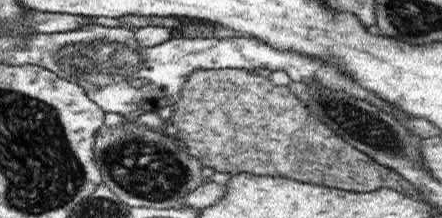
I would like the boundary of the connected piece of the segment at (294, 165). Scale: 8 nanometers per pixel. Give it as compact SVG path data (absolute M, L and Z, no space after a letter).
M196 69L180 91L180 99L173 104L170 122L178 127L176 137L186 146L188 154L200 161L201 167L232 175L244 172L263 176L290 177L304 183L318 183L350 191L376 191L380 187L392 187L414 199L424 197L419 189L408 183L398 172L380 165L369 155L356 149L321 119L288 86L276 86L267 77L247 69Z

